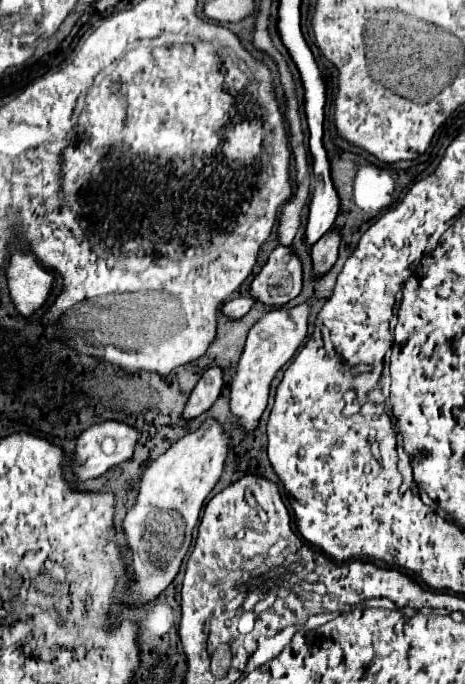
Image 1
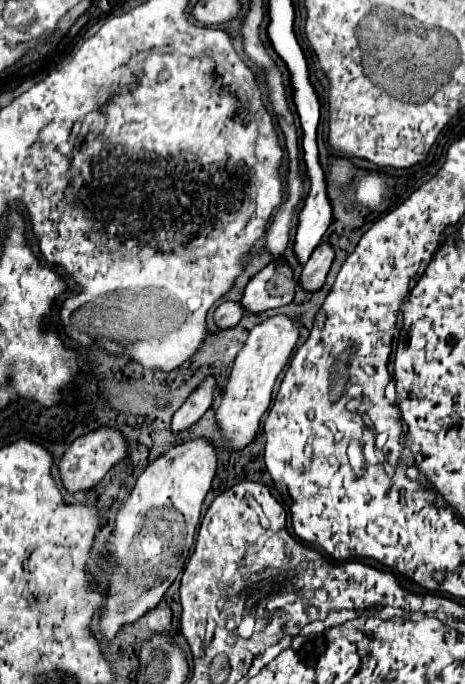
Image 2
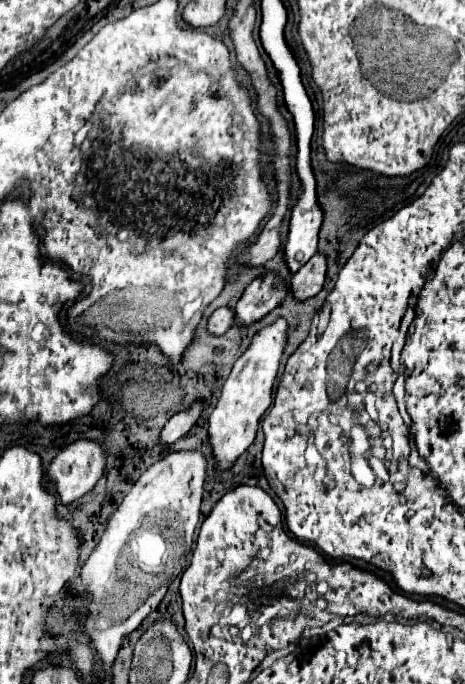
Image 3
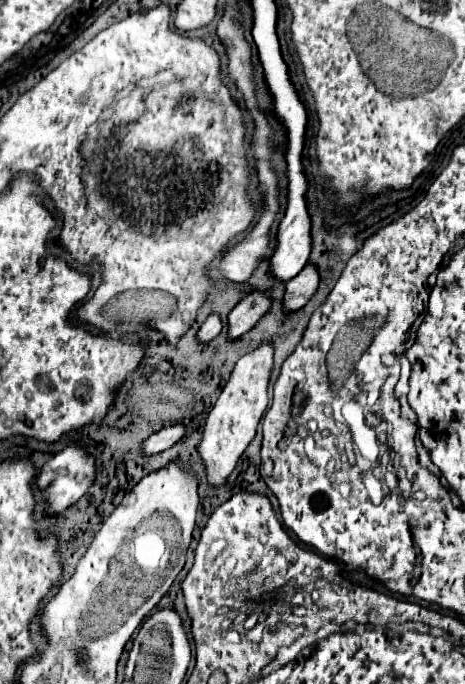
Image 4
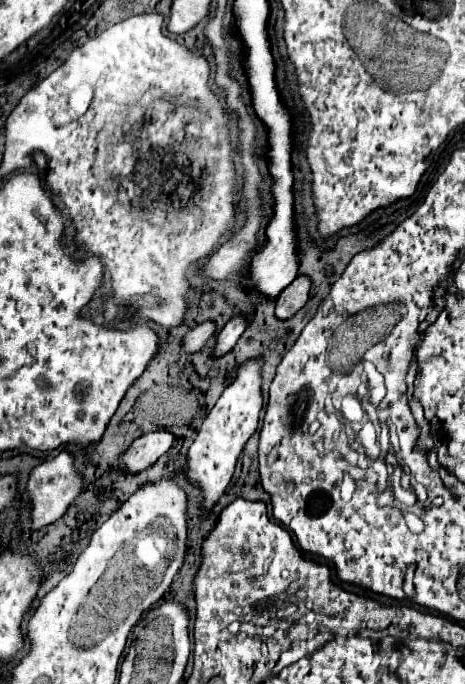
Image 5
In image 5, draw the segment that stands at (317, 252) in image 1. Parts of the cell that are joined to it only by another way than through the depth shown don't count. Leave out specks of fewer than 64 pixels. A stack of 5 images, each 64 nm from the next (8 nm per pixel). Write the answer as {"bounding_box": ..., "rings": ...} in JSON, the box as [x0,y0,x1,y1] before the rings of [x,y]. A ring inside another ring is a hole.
{"bounding_box":[274,276,310,320],"rings":[[[298,276],[290,286],[286,286],[282,290],[282,294],[276,300],[276,308],[274,308],[274,316],[278,320],[286,320],[290,316],[294,316],[308,300],[308,292],[310,292],[310,280],[306,276]]]}

